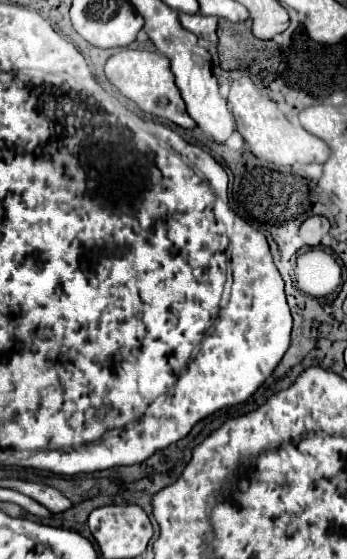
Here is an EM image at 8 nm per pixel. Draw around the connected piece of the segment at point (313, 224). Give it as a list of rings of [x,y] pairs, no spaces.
[[[310,216],[300,226],[300,236],[306,246],[318,246],[322,236],[326,236],[330,230],[330,222],[326,216]]]

